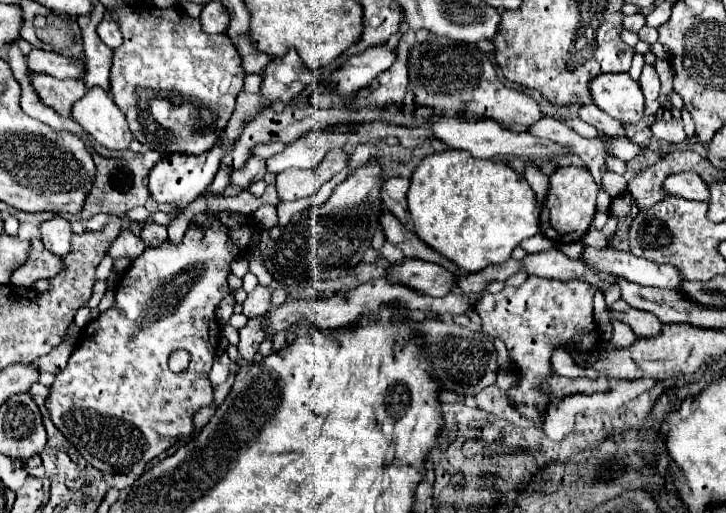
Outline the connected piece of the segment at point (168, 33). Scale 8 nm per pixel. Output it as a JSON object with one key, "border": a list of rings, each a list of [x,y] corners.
{"border":[[[128,5],[128,7],[122,7],[120,11],[112,13],[112,17],[114,17],[114,21],[118,23],[118,27],[120,27],[122,35],[124,35],[124,43],[118,49],[114,49],[112,69],[110,69],[110,85],[112,85],[110,93],[112,93],[114,103],[126,115],[132,135],[142,145],[148,143],[152,149],[156,149],[156,151],[160,151],[164,155],[172,155],[172,153],[180,153],[180,155],[202,155],[208,149],[212,149],[218,143],[220,135],[226,129],[226,123],[230,121],[230,117],[234,113],[234,103],[236,103],[236,97],[242,91],[242,83],[244,83],[244,69],[240,67],[242,59],[240,59],[238,51],[234,49],[234,45],[230,43],[230,39],[226,35],[208,35],[208,33],[204,33],[198,19],[192,19],[184,9],[178,11],[176,7],[172,7],[172,9],[158,9],[158,7],[148,7],[148,5],[146,7],[132,7],[132,5]]]}

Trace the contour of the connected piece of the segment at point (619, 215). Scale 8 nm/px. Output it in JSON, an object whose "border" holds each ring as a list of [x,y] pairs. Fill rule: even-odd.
{"border":[[[622,193],[612,199],[610,213],[616,217],[616,221],[624,221],[628,217],[630,209],[632,209],[632,195],[630,193]]]}

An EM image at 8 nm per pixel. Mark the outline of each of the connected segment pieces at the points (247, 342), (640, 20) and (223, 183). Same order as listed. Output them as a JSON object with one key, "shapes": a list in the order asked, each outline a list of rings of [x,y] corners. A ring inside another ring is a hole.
{"shapes":[[[[260,317],[250,319],[242,329],[240,329],[240,343],[238,343],[238,353],[246,361],[254,361],[254,355],[258,351],[258,345],[264,341],[264,333],[260,333]]],[[[636,13],[636,15],[630,15],[630,17],[624,17],[624,29],[628,29],[628,31],[638,33],[644,25],[646,25],[646,17],[644,17],[642,13]]],[[[220,169],[214,177],[214,181],[210,183],[210,187],[206,189],[206,193],[212,193],[212,195],[220,195],[230,183],[230,171],[228,169]]]]}

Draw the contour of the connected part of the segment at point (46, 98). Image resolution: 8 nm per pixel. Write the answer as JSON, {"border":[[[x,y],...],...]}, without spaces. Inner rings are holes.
{"border":[[[30,73],[30,83],[40,101],[60,117],[70,117],[72,105],[86,93],[86,85],[80,79],[56,79],[46,73]]]}

